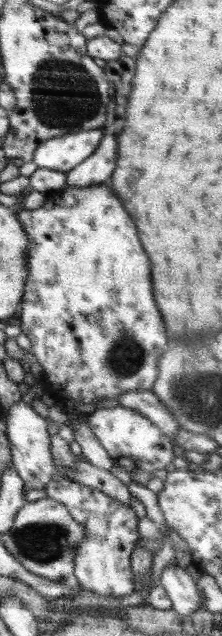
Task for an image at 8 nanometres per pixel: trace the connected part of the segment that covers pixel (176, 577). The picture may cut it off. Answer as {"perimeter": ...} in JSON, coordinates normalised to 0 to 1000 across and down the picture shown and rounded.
{"perimeter":[[[797,885],[739,892],[739,898],[721,901],[716,920],[748,928],[775,947],[775,958],[811,965],[811,970],[865,967],[905,956],[887,917],[838,895],[820,895]]]}

